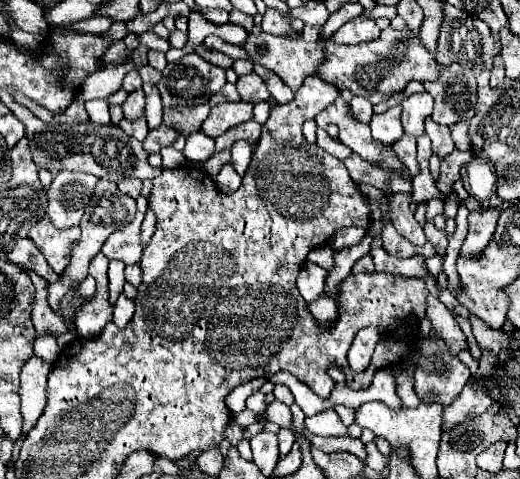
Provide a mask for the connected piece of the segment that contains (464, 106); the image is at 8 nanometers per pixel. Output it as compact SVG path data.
M446 66L440 72L440 78L434 82L424 82L424 88L434 98L434 122L452 126L462 120L466 122L472 114L476 114L478 82L472 68Z

